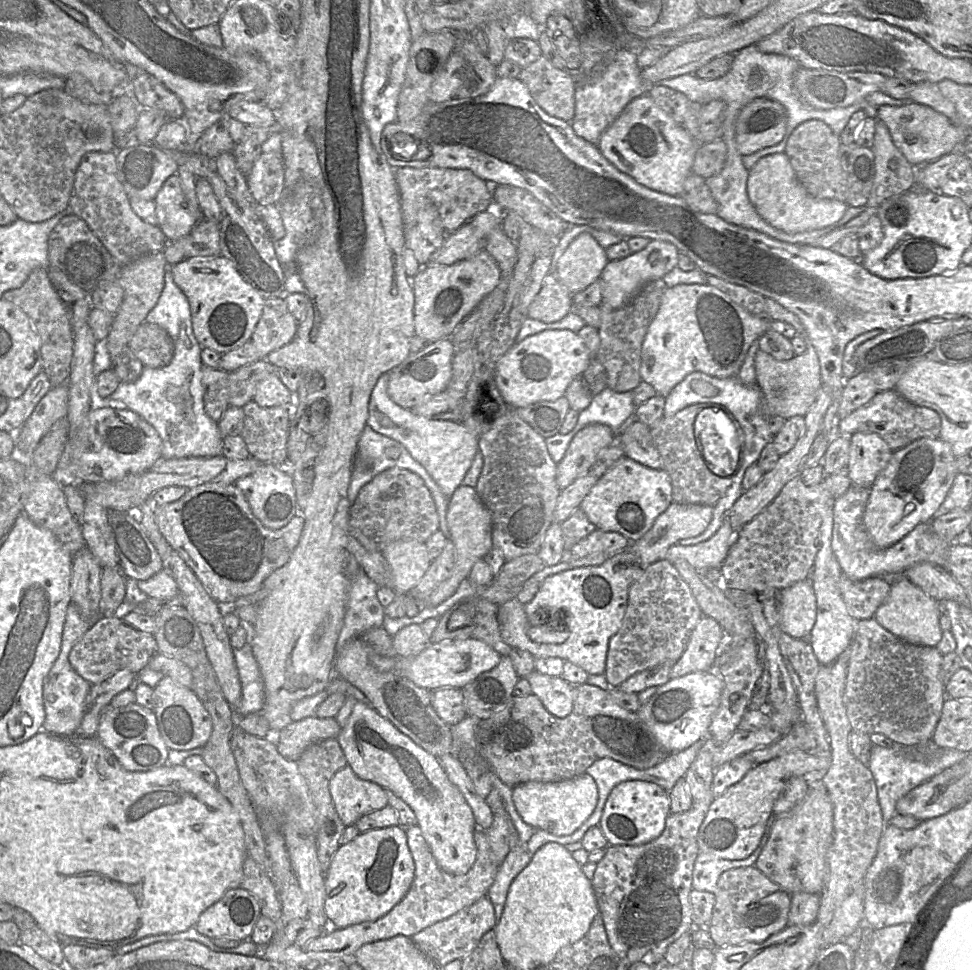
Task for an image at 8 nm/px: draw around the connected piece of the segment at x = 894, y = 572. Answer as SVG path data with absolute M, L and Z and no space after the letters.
M851 486L834 502L831 547L844 576L854 581L870 577L888 579L904 573L909 567L921 562L945 569L949 548L955 542L948 542L938 536L931 522L919 524L899 542L888 548L878 548L863 524L863 514L869 495L870 488Z

